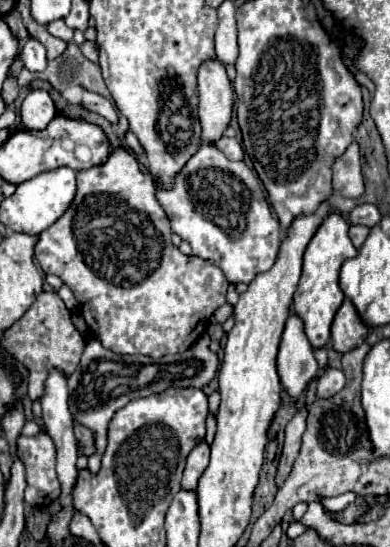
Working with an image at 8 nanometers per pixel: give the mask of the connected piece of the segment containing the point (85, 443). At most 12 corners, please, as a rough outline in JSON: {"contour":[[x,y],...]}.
{"contour":[[75,423],[75,435],[85,455],[95,451],[93,435],[87,427]]}

